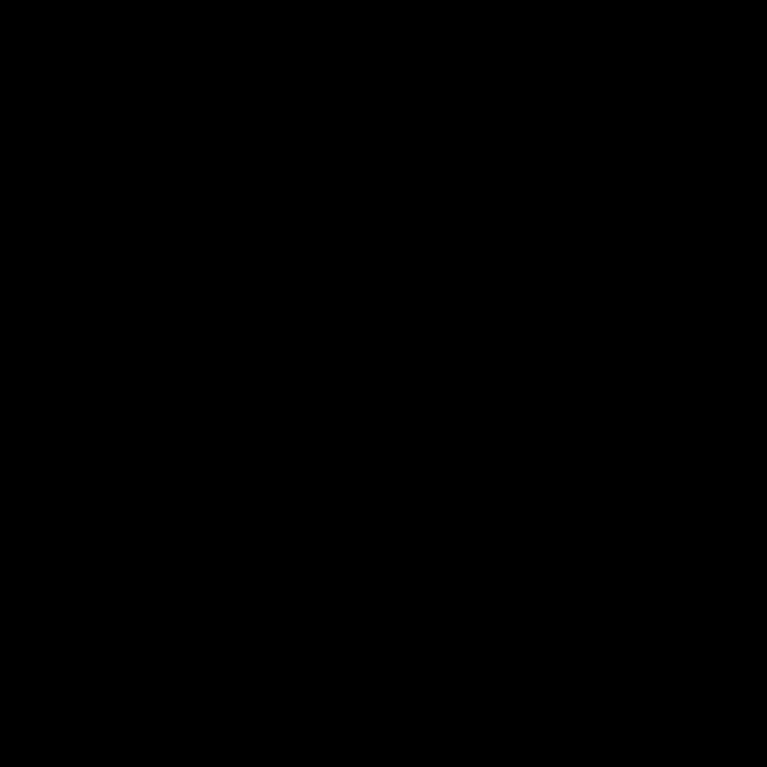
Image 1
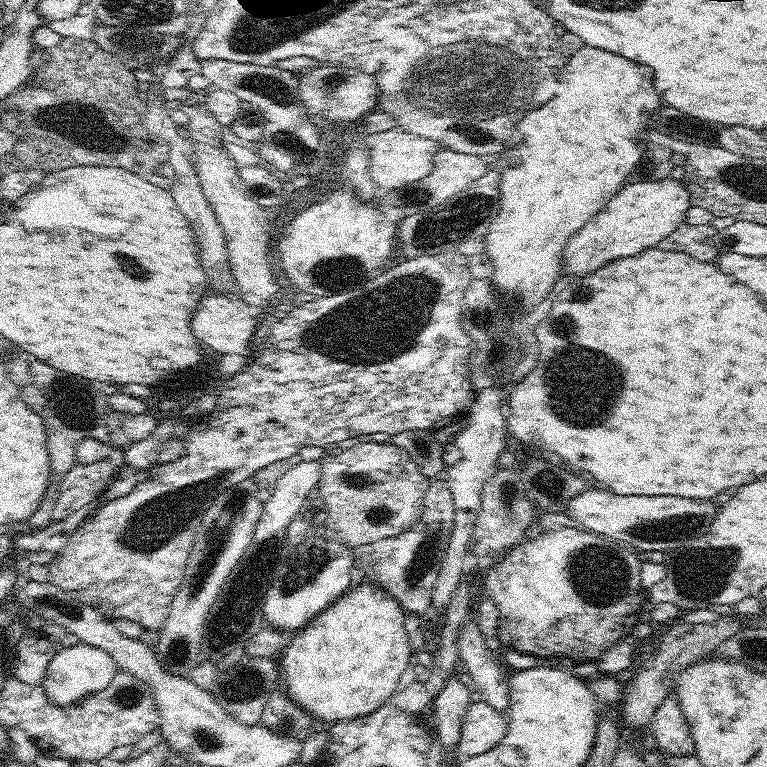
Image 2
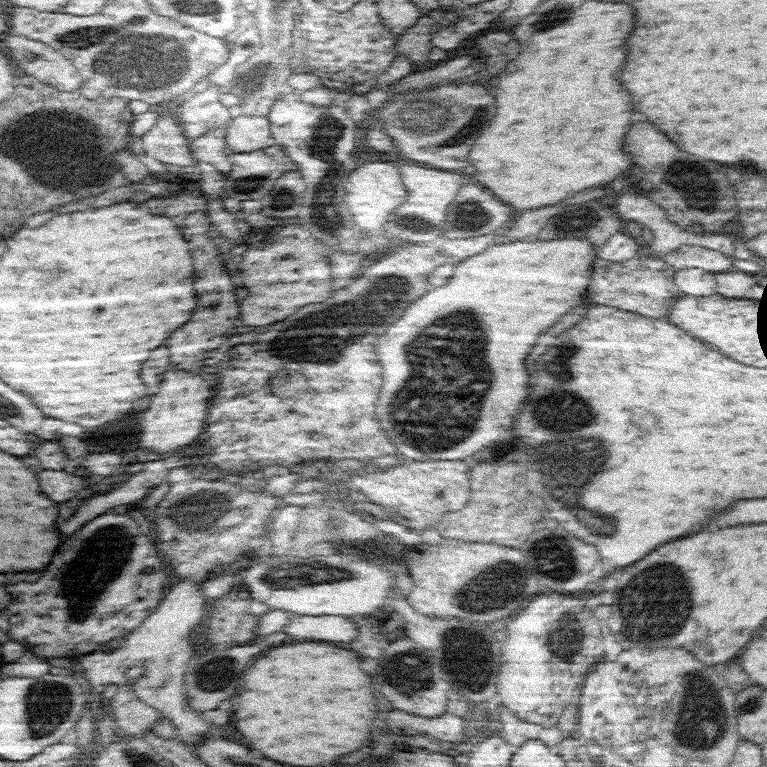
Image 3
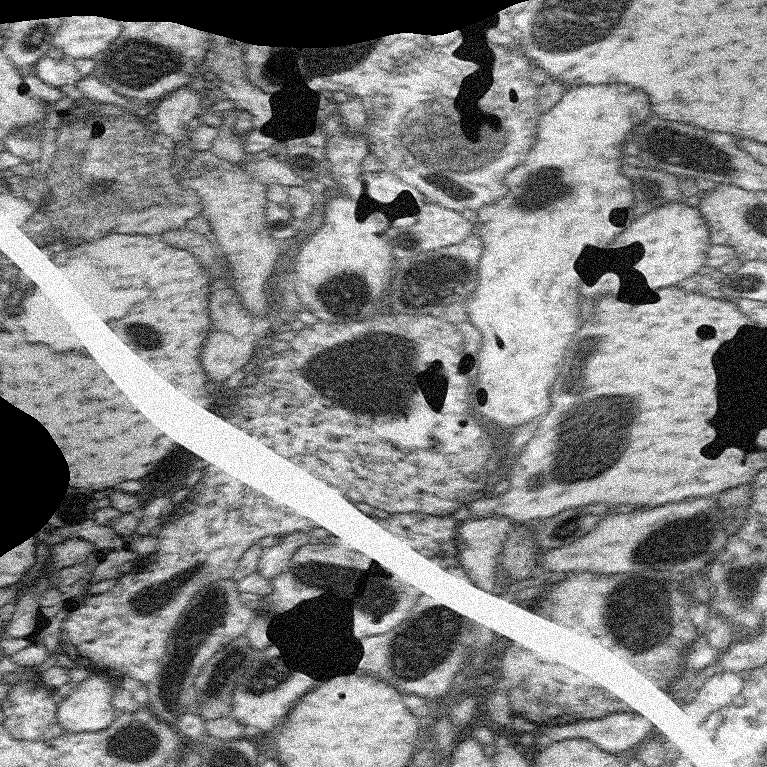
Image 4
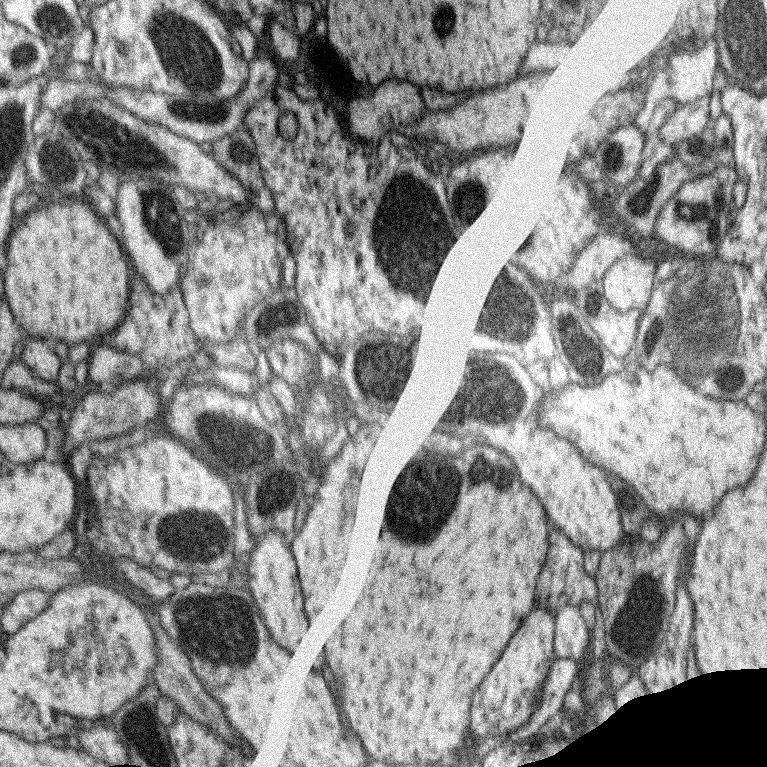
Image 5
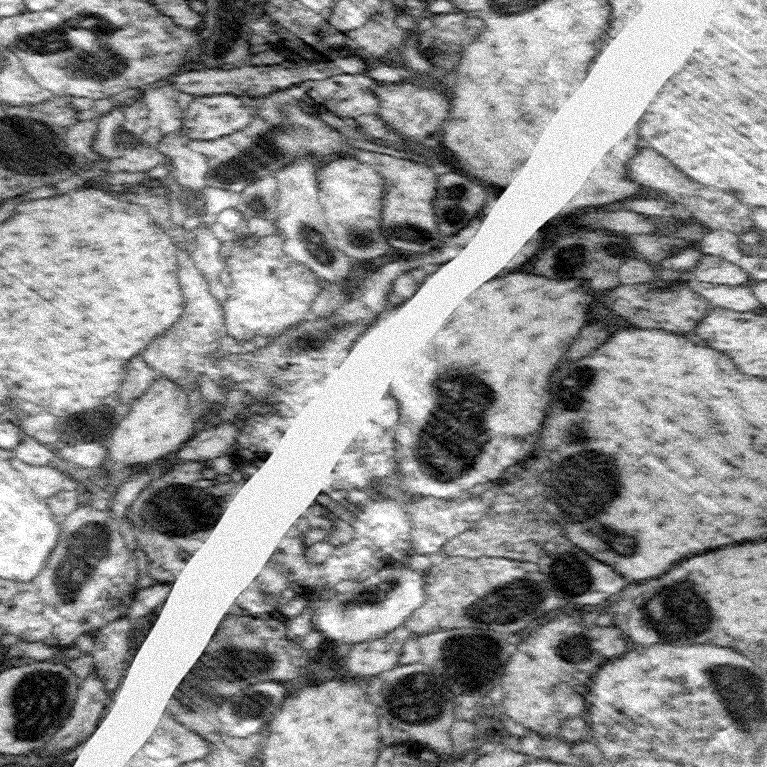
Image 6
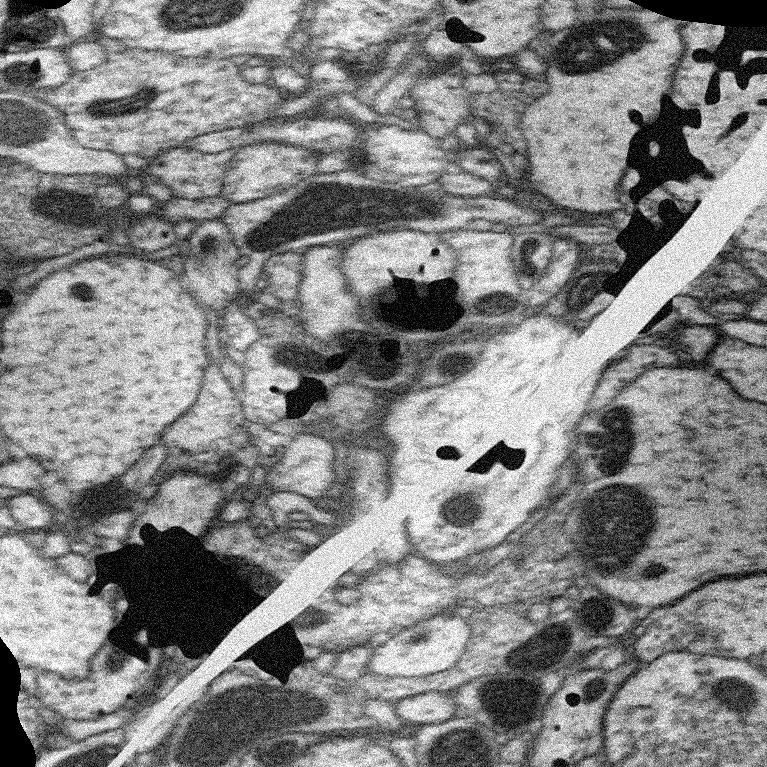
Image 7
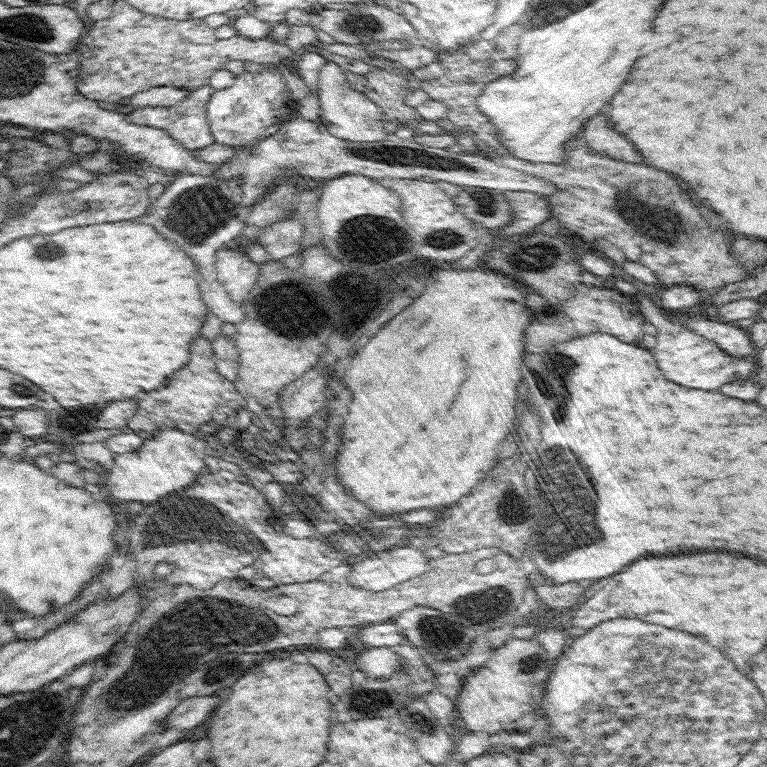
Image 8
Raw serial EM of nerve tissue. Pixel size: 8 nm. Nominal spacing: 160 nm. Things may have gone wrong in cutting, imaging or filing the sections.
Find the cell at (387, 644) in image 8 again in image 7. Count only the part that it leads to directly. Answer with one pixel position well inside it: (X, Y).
(431, 708)

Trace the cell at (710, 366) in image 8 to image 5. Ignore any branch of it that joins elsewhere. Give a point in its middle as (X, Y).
(504, 702)

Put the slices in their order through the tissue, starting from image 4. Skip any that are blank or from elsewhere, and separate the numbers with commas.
4, 2, 5, 3, 6, 7, 8

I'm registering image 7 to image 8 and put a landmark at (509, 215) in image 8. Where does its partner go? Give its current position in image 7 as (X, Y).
(555, 267)

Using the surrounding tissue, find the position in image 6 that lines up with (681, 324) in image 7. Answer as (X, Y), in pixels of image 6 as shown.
(660, 296)

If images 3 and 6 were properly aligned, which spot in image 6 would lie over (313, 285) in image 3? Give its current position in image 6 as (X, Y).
(301, 288)

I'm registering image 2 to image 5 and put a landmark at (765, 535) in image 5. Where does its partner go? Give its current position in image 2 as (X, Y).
(686, 61)

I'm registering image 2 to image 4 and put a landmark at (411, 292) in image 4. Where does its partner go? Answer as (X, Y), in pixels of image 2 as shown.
(415, 242)

